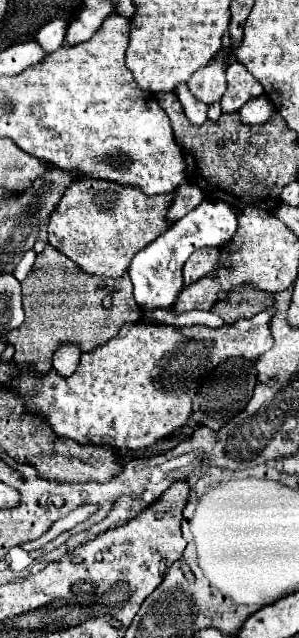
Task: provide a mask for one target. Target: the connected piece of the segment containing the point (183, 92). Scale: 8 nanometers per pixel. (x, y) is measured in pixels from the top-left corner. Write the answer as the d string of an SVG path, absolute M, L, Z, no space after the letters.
M185 82L177 84L175 94L177 94L183 110L187 112L187 118L191 120L191 124L199 126L199 124L203 124L203 120L207 120L207 106L191 96L191 92L189 92L189 88L187 88Z

